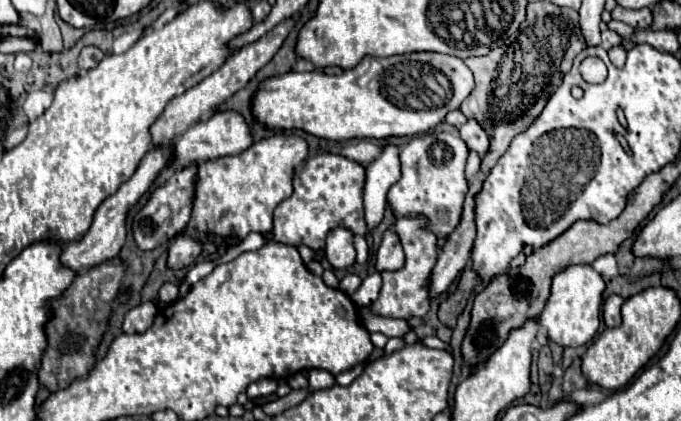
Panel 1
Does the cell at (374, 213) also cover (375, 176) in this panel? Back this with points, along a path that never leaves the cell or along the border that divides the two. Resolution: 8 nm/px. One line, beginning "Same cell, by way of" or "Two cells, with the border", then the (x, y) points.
Same cell, by way of (373, 184)

